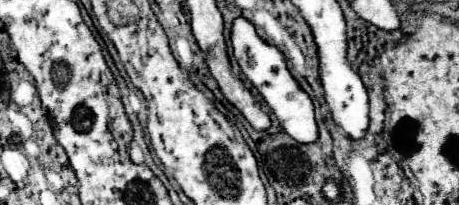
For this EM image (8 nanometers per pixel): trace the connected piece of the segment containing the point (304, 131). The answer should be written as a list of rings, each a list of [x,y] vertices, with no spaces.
[[[239,16],[233,20],[233,28],[231,28],[231,46],[233,46],[233,56],[239,62],[243,74],[247,76],[247,80],[259,90],[259,94],[263,96],[263,100],[267,102],[267,106],[275,112],[275,116],[279,118],[283,130],[299,144],[311,144],[317,142],[319,138],[319,128],[315,124],[315,114],[313,114],[313,102],[309,98],[309,94],[297,84],[297,80],[291,76],[291,72],[287,70],[287,62],[283,52],[273,46],[267,44],[255,30],[255,26]]]

